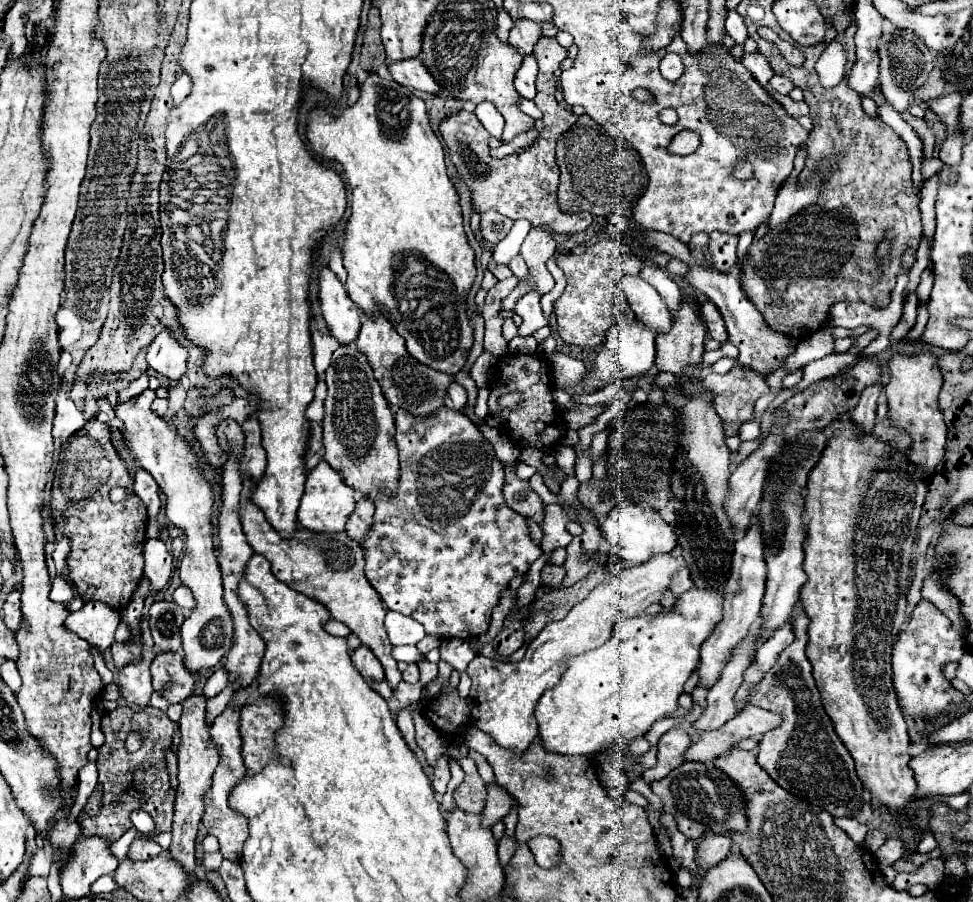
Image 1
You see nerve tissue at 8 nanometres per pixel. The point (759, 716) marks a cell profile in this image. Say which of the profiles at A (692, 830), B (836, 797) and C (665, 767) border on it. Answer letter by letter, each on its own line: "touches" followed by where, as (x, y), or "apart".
A: touches (698, 761)
B: touches (772, 711)
C: touches (687, 750)

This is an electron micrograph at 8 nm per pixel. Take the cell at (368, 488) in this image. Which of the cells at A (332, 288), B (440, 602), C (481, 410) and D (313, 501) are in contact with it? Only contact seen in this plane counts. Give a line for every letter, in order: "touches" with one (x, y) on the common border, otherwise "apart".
A: touches (346, 344)
B: touches (398, 461)
C: apart
D: touches (343, 477)

